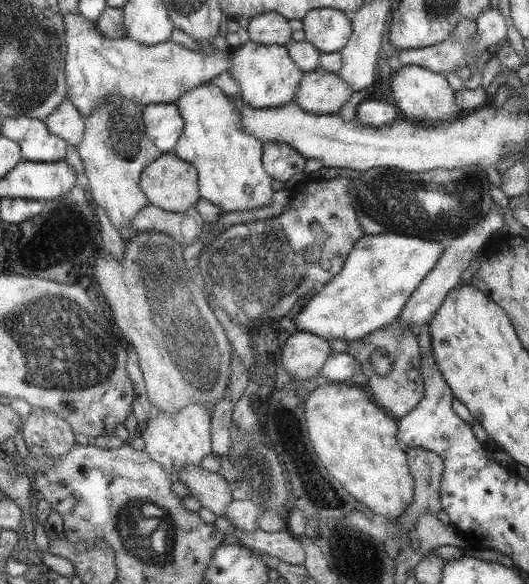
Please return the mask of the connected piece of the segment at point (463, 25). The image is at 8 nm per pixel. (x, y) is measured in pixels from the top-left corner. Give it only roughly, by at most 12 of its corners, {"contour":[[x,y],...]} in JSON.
{"contour":[[461,19],[444,41],[400,50],[404,66],[439,74],[467,67],[475,21]]}

